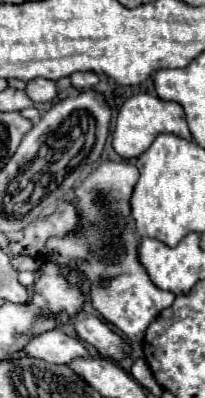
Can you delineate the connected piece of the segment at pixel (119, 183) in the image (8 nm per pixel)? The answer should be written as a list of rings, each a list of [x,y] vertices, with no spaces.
[[[104,160],[92,174],[86,176],[86,184],[74,188],[72,204],[78,208],[78,230],[64,238],[46,240],[46,262],[54,262],[60,268],[76,270],[86,280],[88,296],[94,310],[110,324],[120,328],[132,342],[142,342],[148,324],[174,302],[174,294],[162,292],[148,278],[146,268],[138,260],[140,240],[130,208],[130,196],[138,182],[138,168],[130,162]]]

